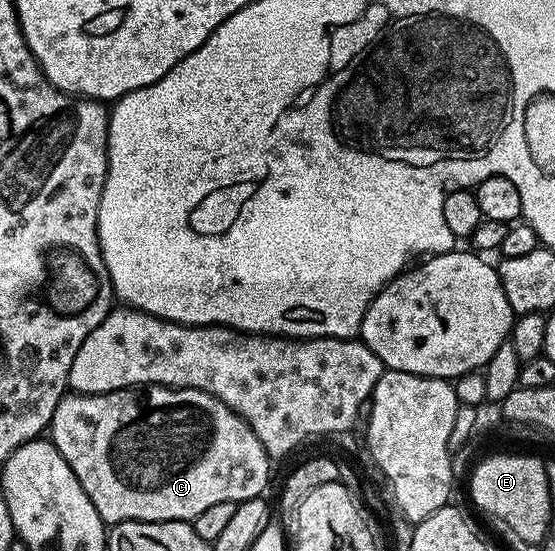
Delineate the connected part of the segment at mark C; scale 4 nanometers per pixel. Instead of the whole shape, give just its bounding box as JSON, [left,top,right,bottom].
[48,386,272,524]

